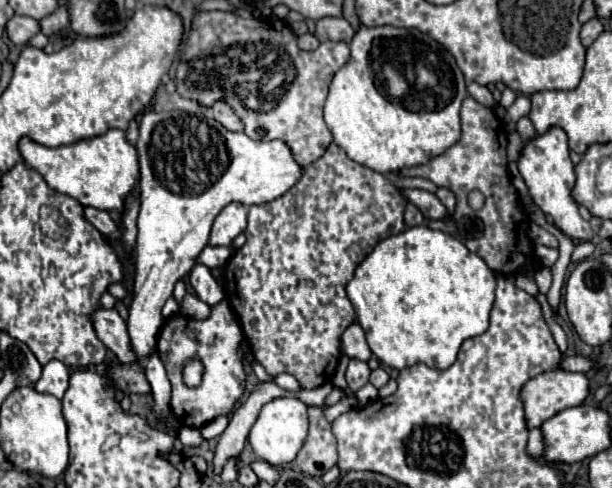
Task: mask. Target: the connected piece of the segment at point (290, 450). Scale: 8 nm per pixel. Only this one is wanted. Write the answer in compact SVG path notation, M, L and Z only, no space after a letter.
M276 398L276 400L270 400L268 404L264 404L264 408L260 410L260 416L254 422L250 436L248 436L248 442L250 442L256 458L266 460L274 468L284 468L290 462L294 462L298 456L298 450L304 446L306 434L308 434L306 410L308 410L308 406L296 398Z

